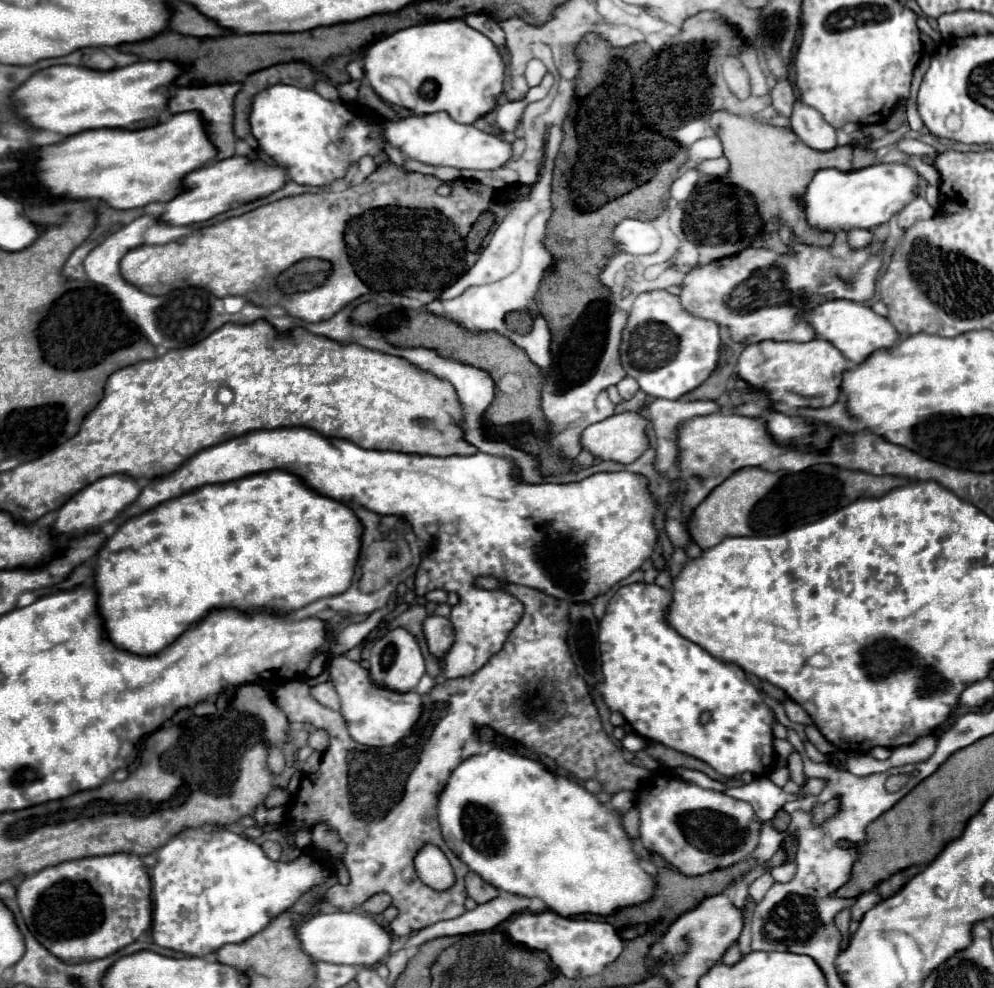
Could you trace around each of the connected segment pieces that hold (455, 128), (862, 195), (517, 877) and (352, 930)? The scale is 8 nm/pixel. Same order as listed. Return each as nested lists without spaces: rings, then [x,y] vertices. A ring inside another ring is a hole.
[[[277,84],[259,92],[251,108],[251,132],[259,140],[259,148],[287,170],[289,180],[307,186],[325,186],[341,180],[351,162],[361,156],[375,156],[385,142],[401,150],[403,156],[433,166],[453,166],[467,170],[497,170],[513,158],[511,144],[501,136],[487,134],[475,126],[457,124],[445,112],[425,118],[401,118],[397,122],[379,122],[353,112],[343,102],[329,102],[315,90]]]
[[[903,162],[873,164],[861,170],[841,172],[841,170],[819,170],[809,184],[803,200],[807,204],[805,214],[811,226],[821,230],[853,230],[853,228],[875,228],[887,222],[891,216],[901,212],[915,196],[925,180],[915,168]]]
[[[493,748],[487,754],[479,754],[479,756],[471,756],[467,760],[463,760],[449,776],[449,782],[445,786],[445,790],[439,796],[439,824],[441,824],[441,832],[443,838],[447,842],[447,846],[473,870],[477,872],[485,882],[489,882],[491,886],[505,890],[509,894],[517,894],[517,896],[527,896],[527,898],[541,898],[549,910],[553,910],[559,916],[577,916],[577,914],[597,914],[597,916],[609,916],[613,912],[617,912],[619,908],[629,908],[629,906],[639,906],[647,900],[653,898],[655,892],[655,878],[651,874],[647,874],[641,866],[639,866],[639,858],[633,850],[633,840],[629,838],[629,834],[623,828],[621,822],[621,814],[617,810],[607,808],[603,802],[599,802],[599,798],[585,790],[581,784],[573,782],[567,776],[557,776],[553,772],[549,772],[541,762],[525,758],[525,756],[517,756],[517,754],[509,754],[505,750]]]
[[[335,912],[335,914],[315,914],[297,926],[297,936],[303,950],[321,962],[331,964],[355,964],[355,966],[375,966],[389,954],[393,934],[387,932],[369,914],[361,912]]]

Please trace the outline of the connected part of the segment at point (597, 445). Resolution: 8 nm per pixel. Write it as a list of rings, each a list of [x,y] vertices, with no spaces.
[[[621,412],[589,426],[581,444],[601,460],[629,464],[649,448],[647,420],[639,412]]]

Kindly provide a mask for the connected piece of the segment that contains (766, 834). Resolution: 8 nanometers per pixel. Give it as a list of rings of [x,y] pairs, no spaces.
[[[769,822],[763,824],[761,838],[759,838],[759,846],[757,846],[757,850],[755,850],[755,858],[757,858],[761,864],[775,854],[777,846],[781,844],[781,836],[785,836],[785,834],[783,834],[783,832],[777,832],[777,830],[771,830],[771,828],[769,828]]]

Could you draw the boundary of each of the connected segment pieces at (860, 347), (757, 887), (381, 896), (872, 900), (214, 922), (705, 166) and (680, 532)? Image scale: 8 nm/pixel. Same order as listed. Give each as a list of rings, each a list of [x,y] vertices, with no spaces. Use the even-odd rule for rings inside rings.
[[[831,300],[831,302],[825,302],[817,308],[813,308],[805,318],[815,328],[819,338],[829,340],[853,364],[865,362],[869,358],[869,354],[873,354],[877,350],[889,350],[899,344],[899,332],[895,330],[895,326],[885,316],[875,314],[869,306],[859,304],[859,302]]]
[[[764,874],[759,877],[759,880],[755,880],[750,885],[748,889],[748,895],[755,903],[759,903],[761,900],[763,900],[763,896],[765,896],[766,892],[773,883],[774,881],[772,881],[772,877]]]
[[[379,892],[379,894],[371,896],[359,910],[369,912],[369,914],[381,914],[387,906],[391,906],[391,896],[385,892]]]
[[[875,890],[861,894],[861,896],[855,900],[855,904],[851,906],[851,918],[853,918],[853,920],[861,920],[863,914],[865,914],[867,910],[871,910],[873,906],[877,906],[879,902],[881,902],[881,896],[879,896]]]
[[[189,828],[173,836],[163,848],[155,850],[157,864],[151,870],[153,880],[153,940],[169,950],[207,956],[217,952],[225,944],[239,944],[253,934],[261,932],[281,912],[289,910],[305,892],[325,884],[333,874],[327,864],[301,852],[291,862],[273,862],[265,856],[263,848],[243,836],[229,830],[203,832],[201,828]]]
[[[725,156],[721,158],[715,158],[715,160],[705,160],[697,166],[699,174],[701,176],[715,176],[715,178],[721,178],[729,172],[729,160]]]
[[[667,520],[665,522],[665,532],[667,532],[667,536],[669,536],[669,540],[671,540],[671,544],[675,548],[683,548],[685,550],[689,546],[689,534],[687,534],[685,526],[679,524],[677,520]]]

